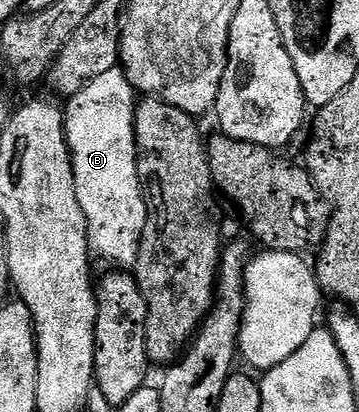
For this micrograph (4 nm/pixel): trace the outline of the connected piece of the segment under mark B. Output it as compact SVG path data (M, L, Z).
M118 66L99 74L99 77L95 78L94 82L89 82L79 94L70 97L63 110L65 137L68 138L75 174L76 198L83 208L84 218L88 224L90 251L117 268L131 268L135 265L138 244L149 217L148 199L138 174L137 135L134 132L136 101L136 89L126 78L124 69Z

